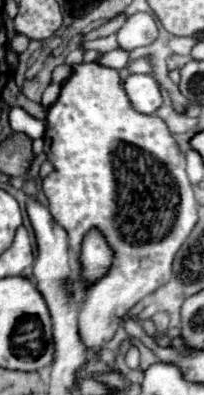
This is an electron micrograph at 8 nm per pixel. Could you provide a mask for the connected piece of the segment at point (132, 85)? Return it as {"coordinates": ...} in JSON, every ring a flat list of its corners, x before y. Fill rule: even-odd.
{"coordinates":[[130,75,124,81,124,89,140,113,154,113,162,105,162,93,152,75]]}

